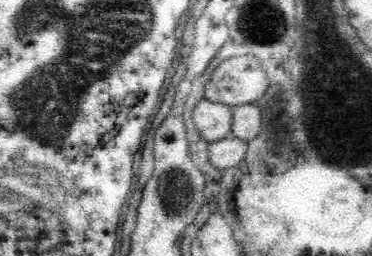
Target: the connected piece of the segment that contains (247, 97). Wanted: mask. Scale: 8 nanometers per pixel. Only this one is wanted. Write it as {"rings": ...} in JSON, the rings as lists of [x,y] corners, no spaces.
{"rings":[[[250,54],[221,61],[204,85],[203,99],[227,107],[248,105],[268,90],[268,76],[261,62]]]}

